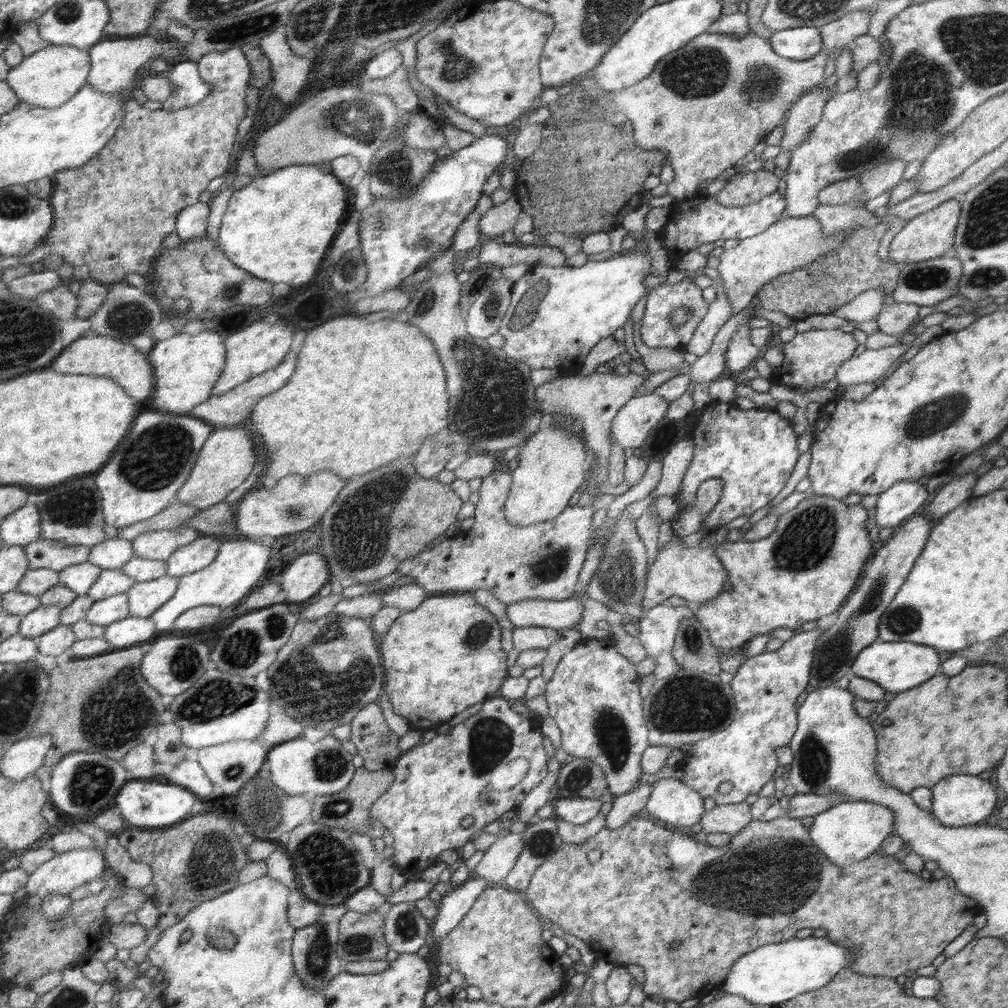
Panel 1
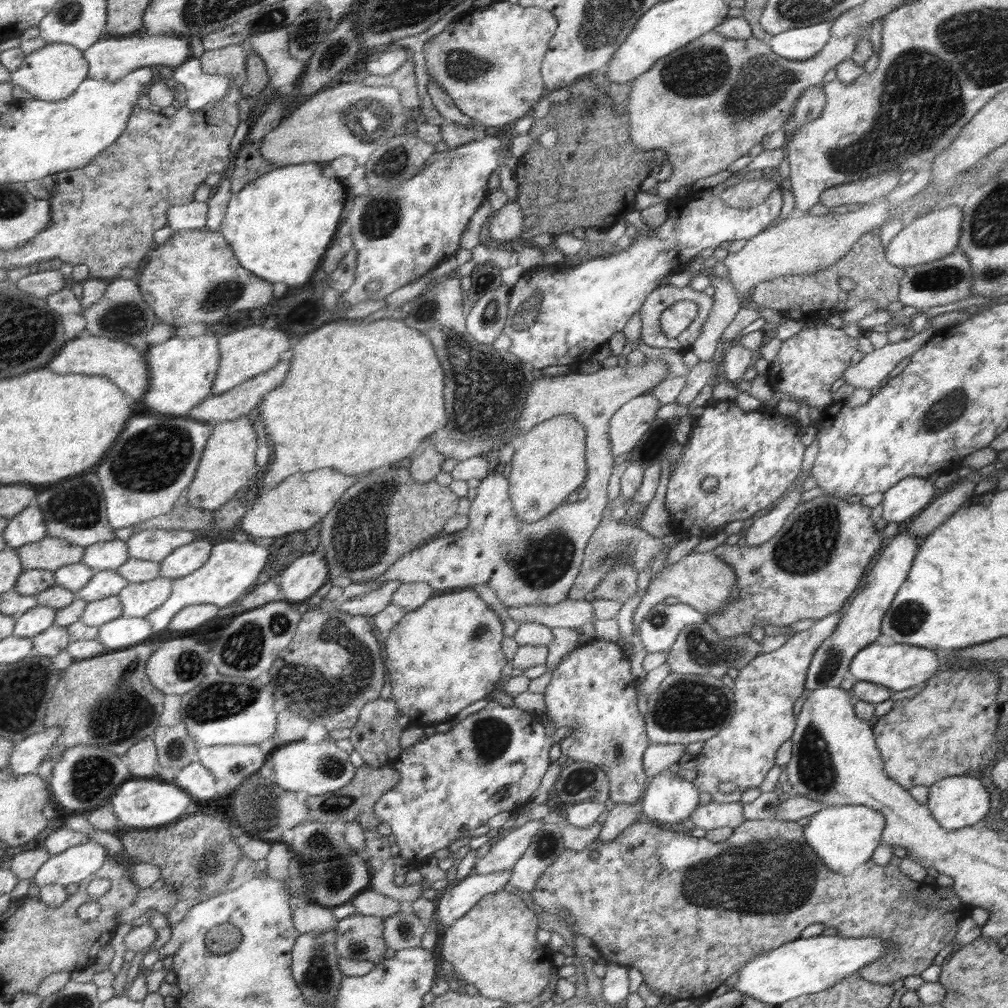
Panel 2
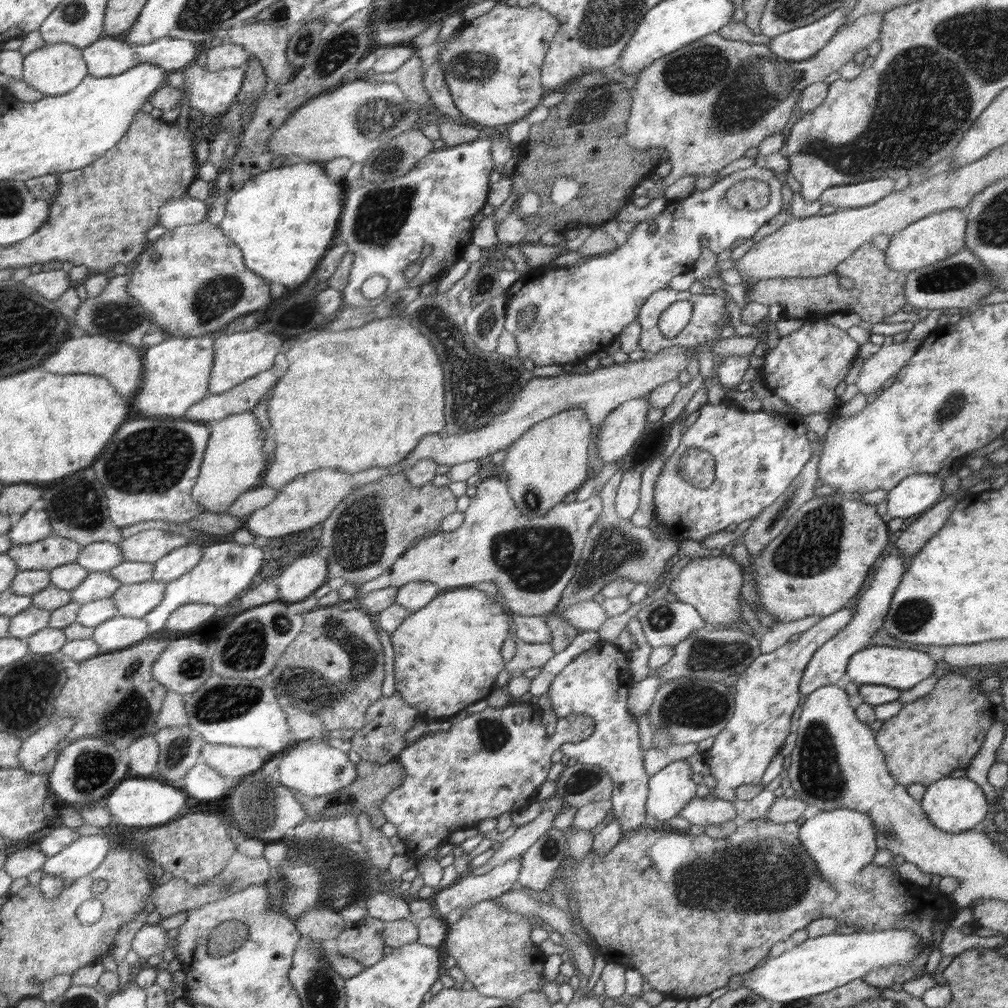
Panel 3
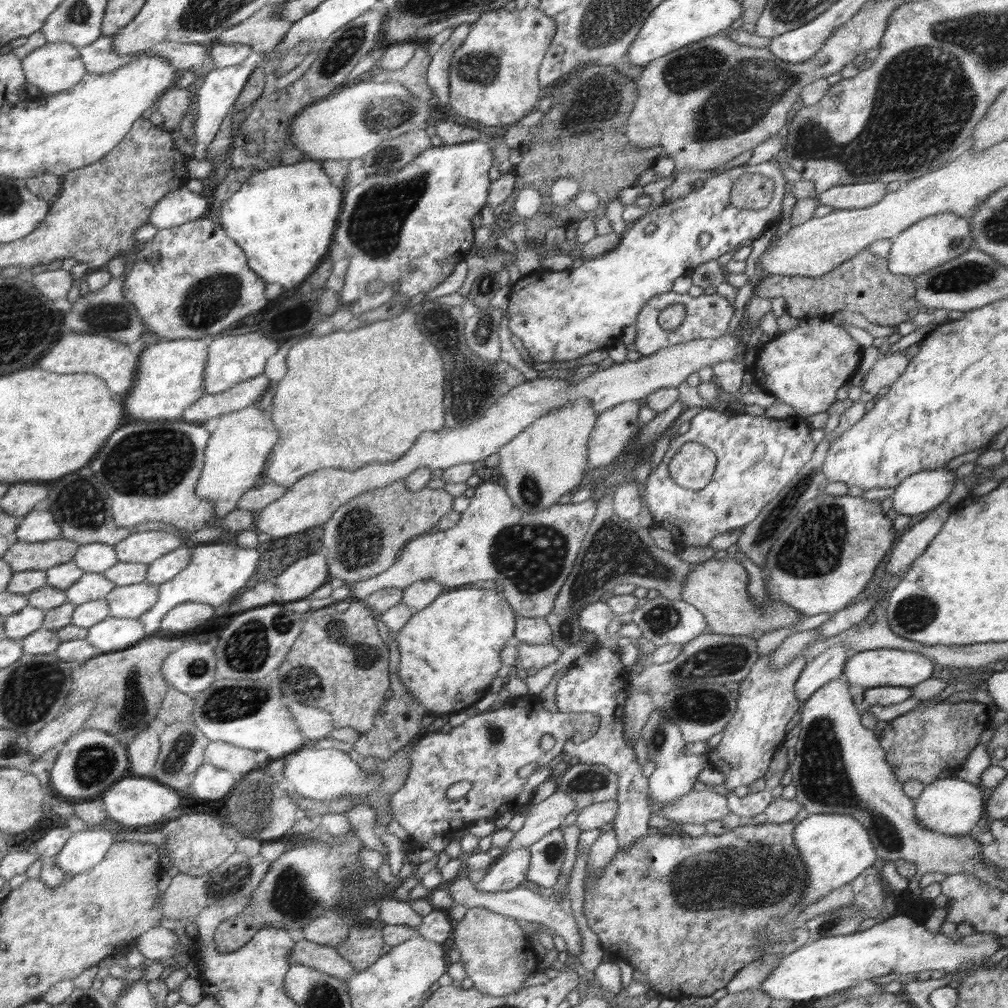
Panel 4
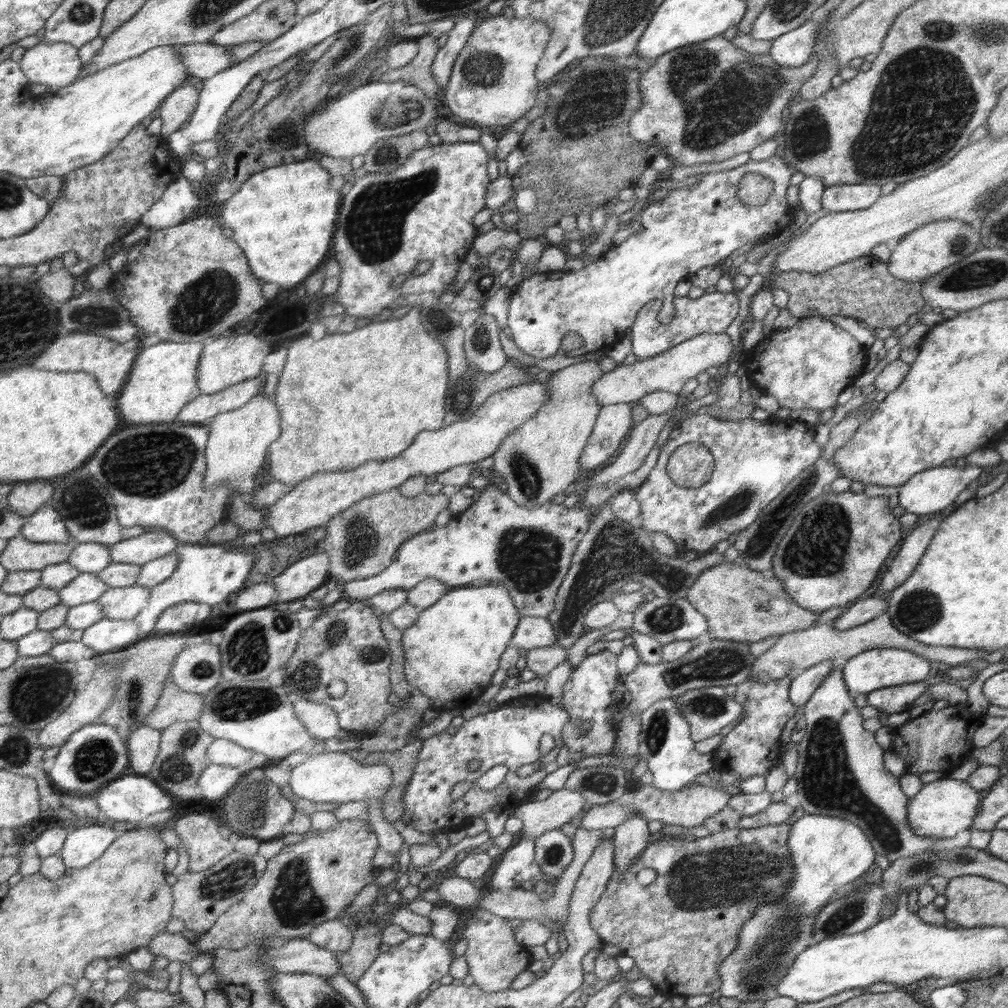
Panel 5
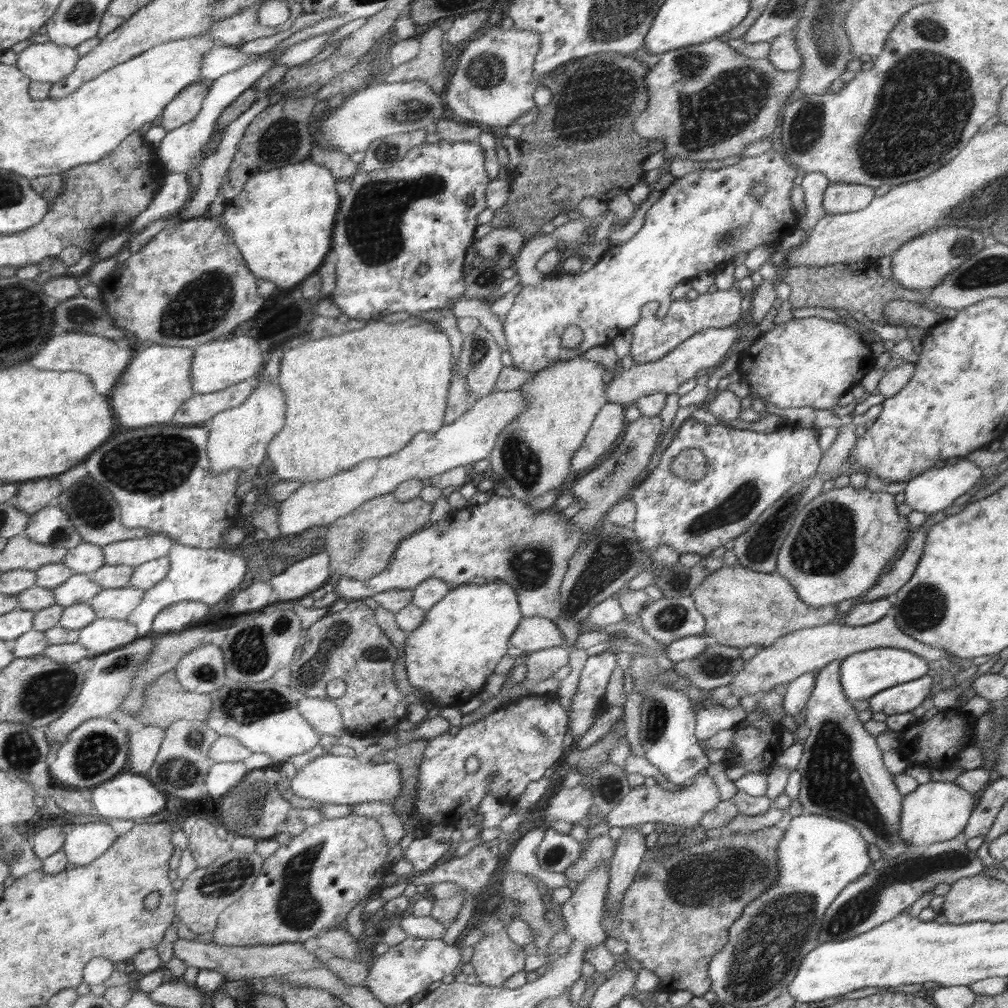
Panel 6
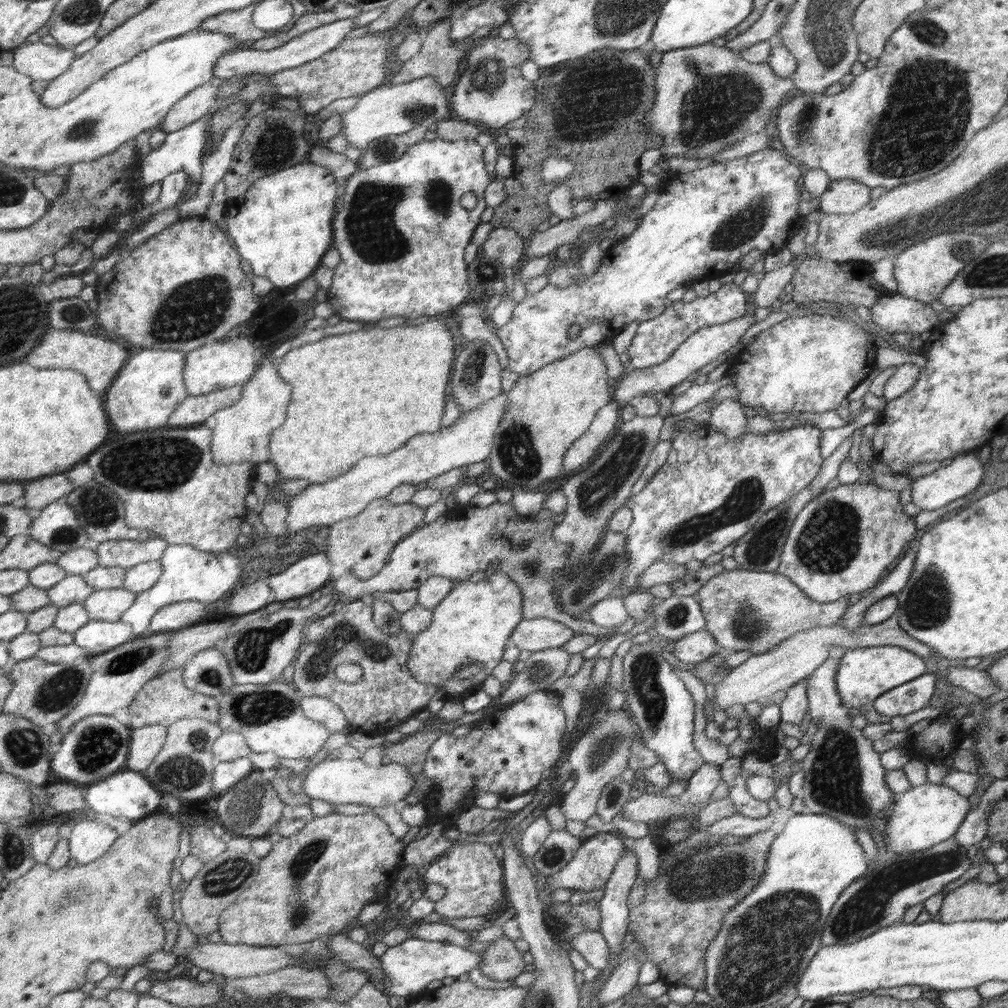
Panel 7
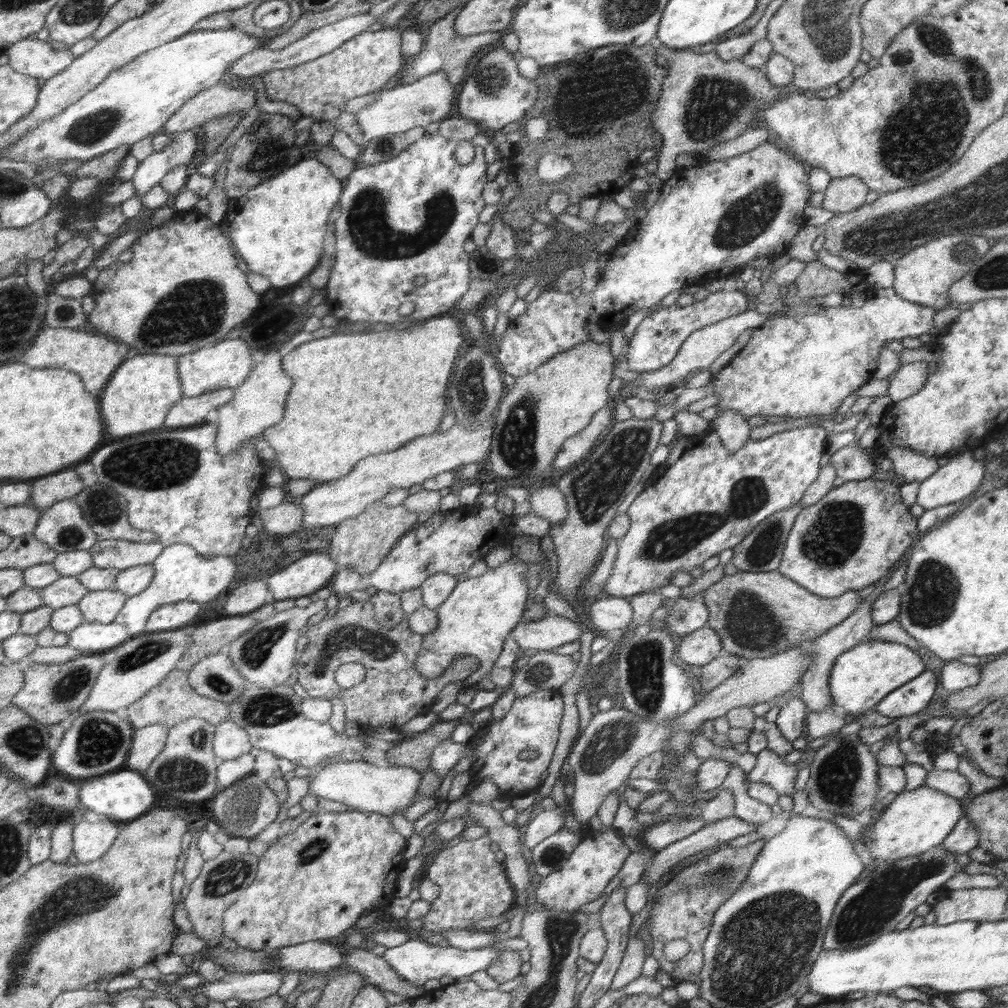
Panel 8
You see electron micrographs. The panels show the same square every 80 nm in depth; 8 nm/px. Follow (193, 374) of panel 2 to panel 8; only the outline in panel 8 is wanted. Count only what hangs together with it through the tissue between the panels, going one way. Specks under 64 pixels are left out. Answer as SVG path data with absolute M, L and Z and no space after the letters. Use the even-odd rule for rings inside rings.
M129 355L125 363L120 364L115 375L102 392L100 404L104 408L103 417L108 422L110 436L130 436L162 426L164 416L170 408L183 398L178 378L178 358L174 355Z

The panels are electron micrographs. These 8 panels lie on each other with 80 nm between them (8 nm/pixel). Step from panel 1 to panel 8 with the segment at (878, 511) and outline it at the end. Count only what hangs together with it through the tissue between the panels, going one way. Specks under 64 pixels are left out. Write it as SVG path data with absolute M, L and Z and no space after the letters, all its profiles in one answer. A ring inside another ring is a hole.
M971 452L950 457L946 466L920 483L917 502L926 510L958 502L972 495L985 473L983 461L975 460Z

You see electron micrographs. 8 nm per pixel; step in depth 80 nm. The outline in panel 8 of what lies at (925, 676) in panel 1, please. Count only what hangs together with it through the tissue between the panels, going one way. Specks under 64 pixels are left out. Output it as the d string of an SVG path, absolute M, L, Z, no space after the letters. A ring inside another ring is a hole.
M881 640L863 641L843 652L832 665L828 679L834 708L850 719L858 719L881 698L926 670L920 656L910 647Z

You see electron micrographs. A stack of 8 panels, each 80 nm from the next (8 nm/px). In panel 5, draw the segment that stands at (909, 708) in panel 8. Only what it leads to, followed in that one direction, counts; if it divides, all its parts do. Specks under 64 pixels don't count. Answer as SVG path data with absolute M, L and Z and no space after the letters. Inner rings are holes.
M927 680L892 687L884 687L867 695L867 705L891 715L912 708L914 700L925 693Z

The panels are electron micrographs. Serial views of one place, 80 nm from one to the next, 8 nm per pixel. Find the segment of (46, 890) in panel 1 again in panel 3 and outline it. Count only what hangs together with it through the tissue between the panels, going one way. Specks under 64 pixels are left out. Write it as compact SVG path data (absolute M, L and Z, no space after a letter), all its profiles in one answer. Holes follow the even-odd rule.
M98 835L80 836L80 838L74 840L72 844L66 846L60 853L46 859L46 862L41 867L42 876L54 876L54 878L60 878L62 881L70 880L74 882L78 878L94 872L106 858L112 846L113 844L109 835L105 838Z

